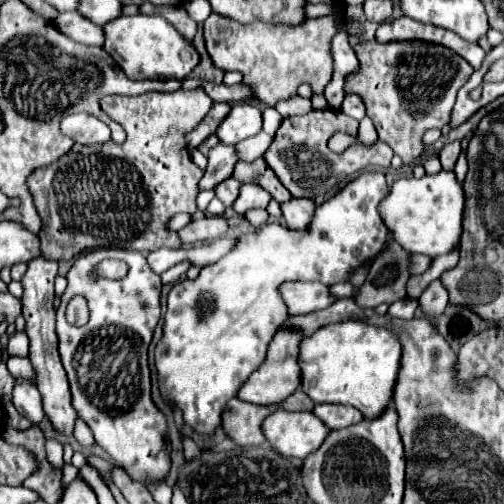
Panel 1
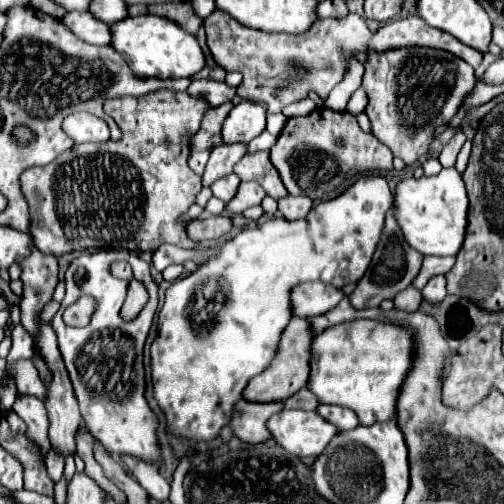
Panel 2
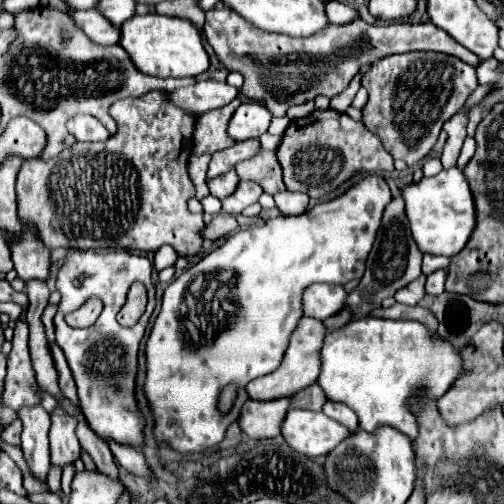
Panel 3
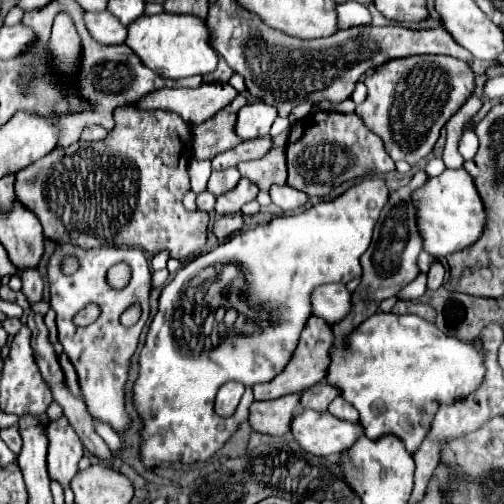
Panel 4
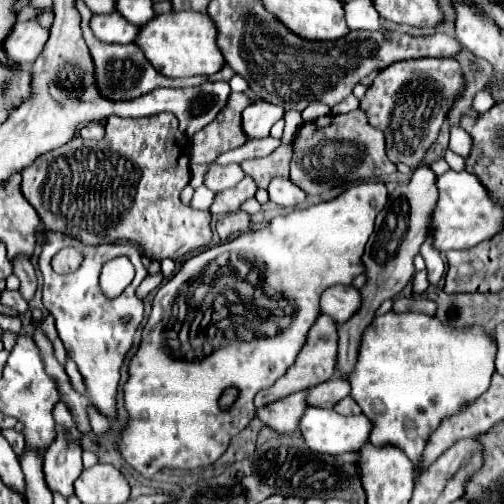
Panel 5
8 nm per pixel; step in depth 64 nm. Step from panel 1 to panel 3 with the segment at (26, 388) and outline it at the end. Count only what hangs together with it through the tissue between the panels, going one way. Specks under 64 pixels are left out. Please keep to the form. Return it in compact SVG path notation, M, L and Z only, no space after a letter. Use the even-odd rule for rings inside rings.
M42 406L36 408L22 408L18 412L22 420L22 452L32 476L40 482L48 478L48 428L50 416Z

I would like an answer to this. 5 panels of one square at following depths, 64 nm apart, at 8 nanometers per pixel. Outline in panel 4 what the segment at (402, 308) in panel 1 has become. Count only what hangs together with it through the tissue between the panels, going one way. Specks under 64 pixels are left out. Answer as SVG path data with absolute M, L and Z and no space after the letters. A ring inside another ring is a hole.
M418 274L416 280L412 280L400 294L398 298L406 298L406 300L416 300L426 292L426 274Z

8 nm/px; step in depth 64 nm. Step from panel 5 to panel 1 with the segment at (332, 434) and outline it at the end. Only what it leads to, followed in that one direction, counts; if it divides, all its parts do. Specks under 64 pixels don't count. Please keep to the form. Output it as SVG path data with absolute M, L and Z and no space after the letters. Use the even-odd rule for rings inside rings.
M282 408L264 420L262 430L282 456L300 460L316 452L330 434L330 428L312 412L286 412Z

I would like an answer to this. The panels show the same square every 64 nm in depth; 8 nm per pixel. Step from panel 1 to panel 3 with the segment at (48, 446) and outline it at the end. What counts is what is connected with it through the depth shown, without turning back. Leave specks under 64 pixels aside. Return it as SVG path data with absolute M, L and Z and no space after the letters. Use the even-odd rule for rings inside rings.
M51 465L48 472L47 484L50 488L50 491L56 494L57 496L60 496L61 476L62 469L60 467Z

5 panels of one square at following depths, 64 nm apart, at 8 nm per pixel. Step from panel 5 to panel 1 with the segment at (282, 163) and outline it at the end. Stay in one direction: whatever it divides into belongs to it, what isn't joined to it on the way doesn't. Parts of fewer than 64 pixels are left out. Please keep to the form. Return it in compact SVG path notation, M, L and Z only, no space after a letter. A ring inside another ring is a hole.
M260 156L254 162L238 162L234 168L234 176L240 182L256 182L260 184L274 200L290 200L290 192L280 184L274 170L266 164L266 160Z

